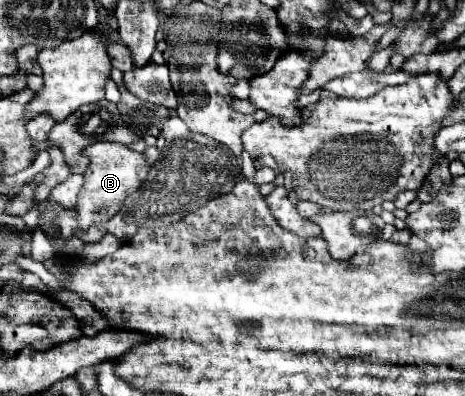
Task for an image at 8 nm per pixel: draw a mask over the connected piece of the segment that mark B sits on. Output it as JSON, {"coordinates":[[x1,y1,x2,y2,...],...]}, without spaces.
{"coordinates":[[97,141,97,143,91,143,83,153,89,155,89,159,91,159,91,163,85,171,85,185,83,185,83,189,79,193,79,201,77,201,79,227,85,231,93,223,111,219,121,209,121,203,145,183,145,177,149,175,151,165,147,163,145,153,133,151,123,143]]}

